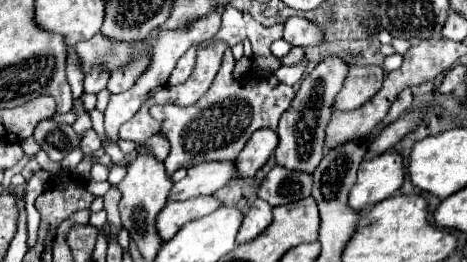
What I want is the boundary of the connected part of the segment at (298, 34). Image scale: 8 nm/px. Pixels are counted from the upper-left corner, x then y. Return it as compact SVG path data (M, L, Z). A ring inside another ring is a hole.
M290 17L284 23L284 39L290 45L300 45L300 47L320 45L322 43L322 31L316 25L312 25L308 19Z

